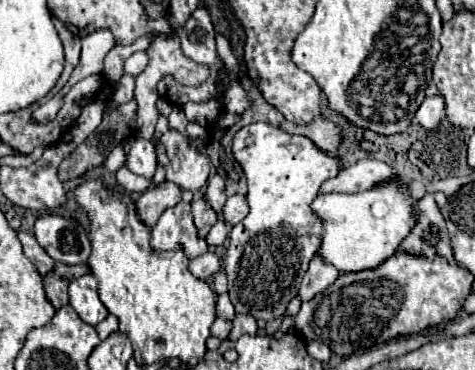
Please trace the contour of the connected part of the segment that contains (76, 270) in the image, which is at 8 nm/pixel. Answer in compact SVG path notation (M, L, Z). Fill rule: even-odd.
M55 264L53 272L43 276L43 286L47 292L47 298L51 300L51 304L59 310L63 306L69 304L69 296L67 296L67 288L71 284L71 280L83 276L89 272L87 264L77 264L77 266L67 266L67 264Z

